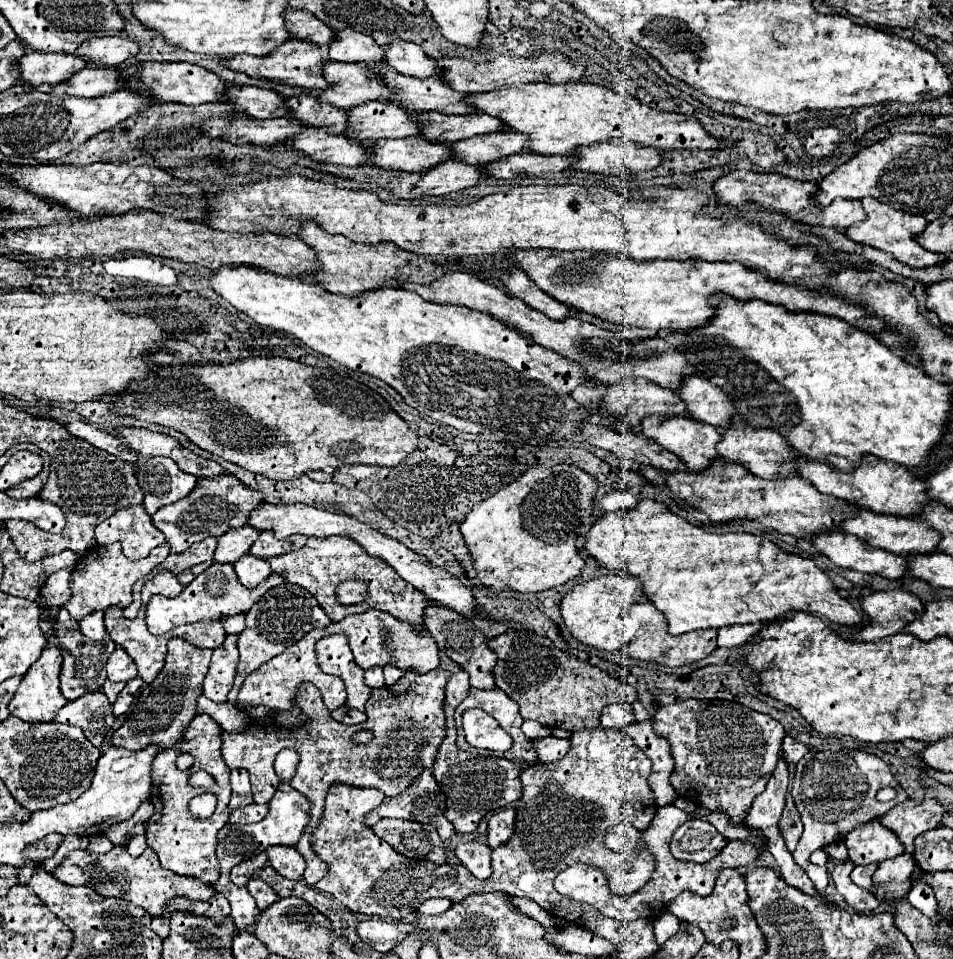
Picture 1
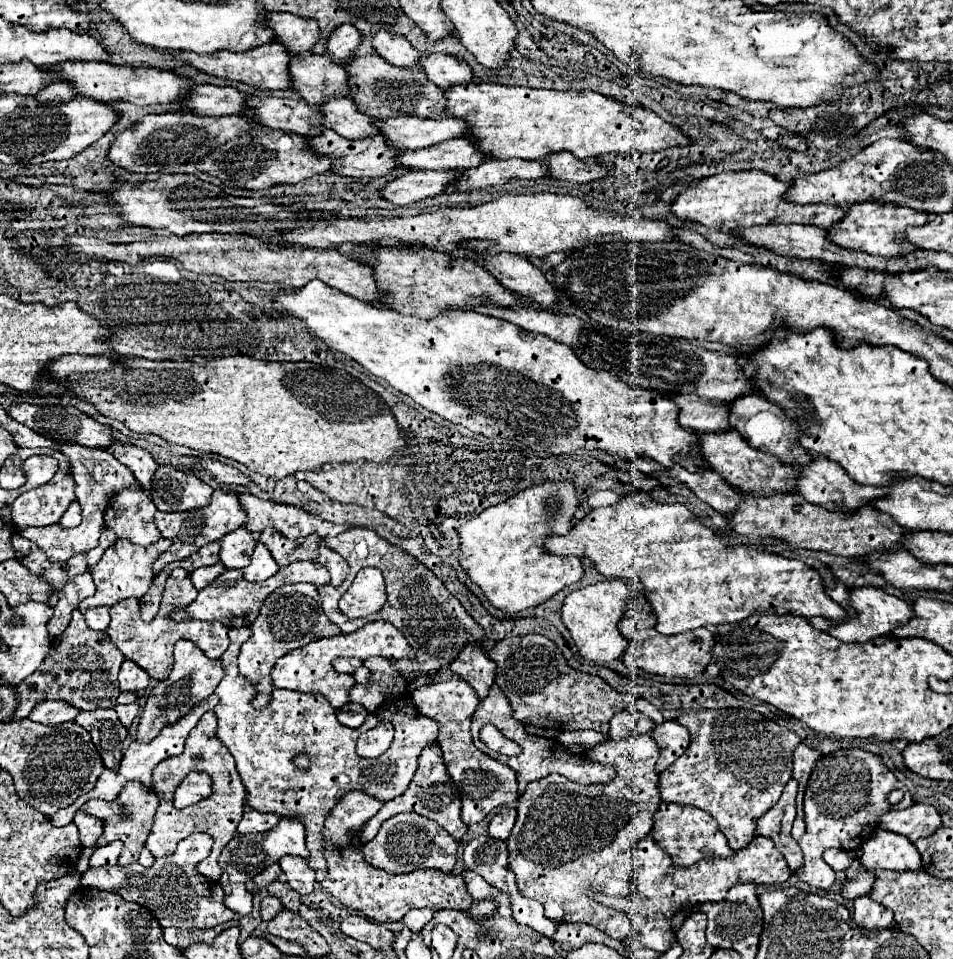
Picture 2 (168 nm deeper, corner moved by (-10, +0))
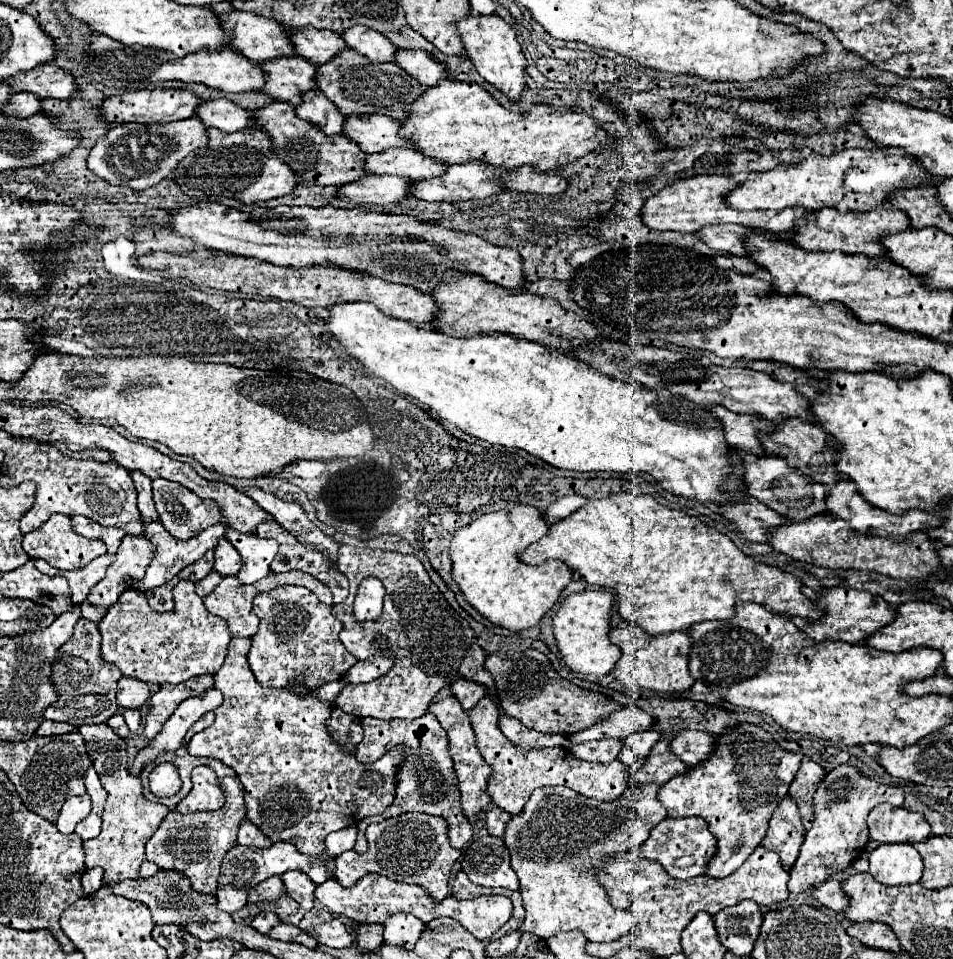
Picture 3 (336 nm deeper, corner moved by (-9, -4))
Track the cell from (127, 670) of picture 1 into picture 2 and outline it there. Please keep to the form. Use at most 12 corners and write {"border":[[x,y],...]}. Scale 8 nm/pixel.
{"border":[[125,659],[119,671],[121,691],[143,691],[151,677]]}

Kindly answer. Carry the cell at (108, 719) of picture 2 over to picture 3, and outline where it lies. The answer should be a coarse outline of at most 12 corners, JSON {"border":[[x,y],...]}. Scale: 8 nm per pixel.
{"border":[[82,725],[108,791],[102,831],[84,841],[104,883],[138,879],[144,845],[166,817],[128,773],[126,743]]}

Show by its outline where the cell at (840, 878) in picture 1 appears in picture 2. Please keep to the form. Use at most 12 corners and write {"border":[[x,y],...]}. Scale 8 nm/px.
{"border":[[857,897],[855,921],[865,929],[895,927],[891,909]]}

